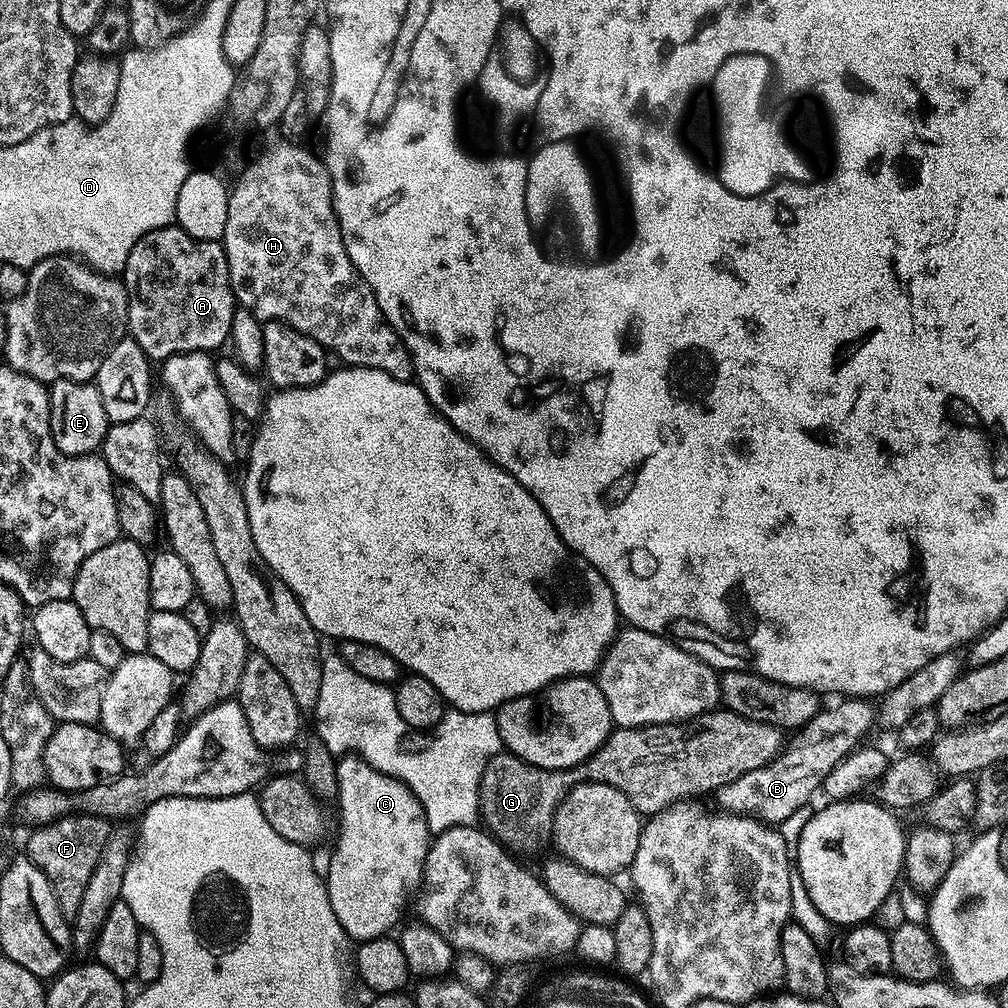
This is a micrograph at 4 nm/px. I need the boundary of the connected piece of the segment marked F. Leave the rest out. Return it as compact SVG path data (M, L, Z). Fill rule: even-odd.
M64 816L61 820L44 824L40 828L32 828L29 833L27 859L31 860L34 866L38 866L42 874L46 874L64 917L75 916L78 902L82 902L82 894L86 894L86 882L90 882L90 874L94 874L98 858L102 858L102 846L106 846L110 835L109 821L93 816Z

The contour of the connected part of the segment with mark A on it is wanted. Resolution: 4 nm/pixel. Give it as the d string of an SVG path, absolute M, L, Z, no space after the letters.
M179 226L148 232L130 250L122 279L128 291L127 335L142 346L149 361L163 362L183 352L211 353L212 348L231 337L232 319L238 305L232 293L226 250L220 240L195 240Z

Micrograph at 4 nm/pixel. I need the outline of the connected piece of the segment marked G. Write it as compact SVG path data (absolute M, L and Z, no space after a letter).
M713 710L704 712L701 716L696 716L693 720L687 721L686 726L683 723L678 724L651 724L650 726L642 726L641 728L616 728L606 738L606 742L602 742L602 746L587 760L578 765L574 765L568 769L542 769L538 766L531 765L530 762L524 761L520 757L512 755L507 750L501 750L489 760L484 767L484 773L480 778L480 809L479 819L482 821L483 827L487 829L491 835L495 836L509 852L520 854L525 852L526 855L532 856L539 850L540 844L548 844L550 840L550 829L552 827L552 819L556 813L556 808L561 801L564 800L566 794L571 788L575 788L578 784L605 784L606 786L614 786L614 790L618 790L622 794L626 794L626 798L630 802L630 806L634 806L637 812L641 814L651 814L653 812L661 812L663 808L668 808L671 804L677 804L679 800L687 800L689 798L704 798L704 795L715 794L722 786L726 786L730 782L734 782L738 778L742 778L742 774L750 774L750 770L758 770L762 766L770 763L775 756L780 755L782 751L781 729L763 724L762 722L754 722L742 718L738 714L727 710Z

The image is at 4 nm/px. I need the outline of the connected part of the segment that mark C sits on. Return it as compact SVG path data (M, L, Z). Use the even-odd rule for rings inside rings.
M355 754L345 755L338 765L340 833L336 836L336 853L328 860L326 883L334 918L338 918L345 937L349 941L363 942L389 935L393 931L391 928L401 923L400 915L408 904L408 892L415 893L424 878L430 833L422 802L418 802L401 780L382 774Z

